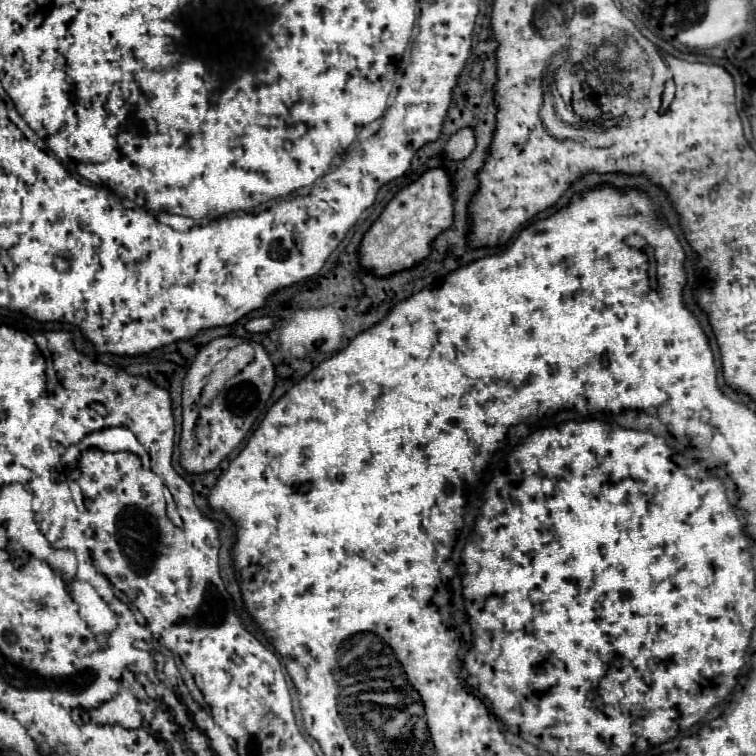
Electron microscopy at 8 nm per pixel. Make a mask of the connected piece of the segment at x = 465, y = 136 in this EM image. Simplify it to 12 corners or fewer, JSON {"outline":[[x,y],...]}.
{"outline":[[474,128],[458,130],[446,144],[444,156],[464,160],[476,146]]}

